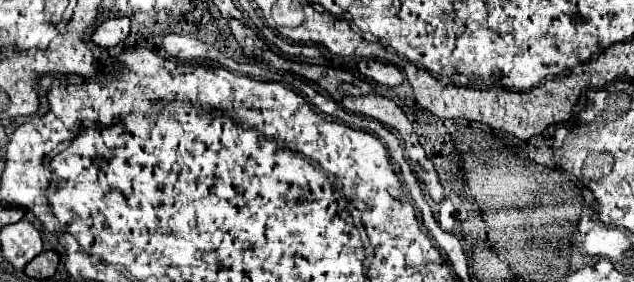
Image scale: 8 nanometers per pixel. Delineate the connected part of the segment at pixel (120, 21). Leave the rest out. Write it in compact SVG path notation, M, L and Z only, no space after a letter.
M118 17L118 19L104 21L92 33L92 41L100 47L114 47L114 45L122 43L128 35L130 35L130 19L128 17Z

